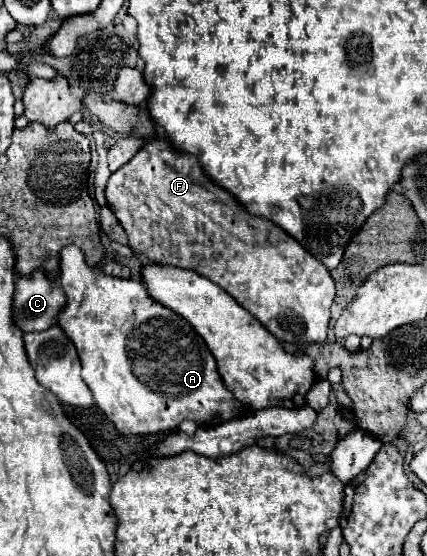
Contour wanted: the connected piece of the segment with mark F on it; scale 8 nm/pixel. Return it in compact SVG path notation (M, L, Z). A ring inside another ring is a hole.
M150 139L124 167L114 171L106 183L108 207L128 235L128 245L158 265L194 269L228 291L250 311L276 339L292 341L298 349L308 343L326 343L330 305L334 301L334 279L294 237L268 219L250 215L232 193L216 185L200 161L176 151L168 141Z

